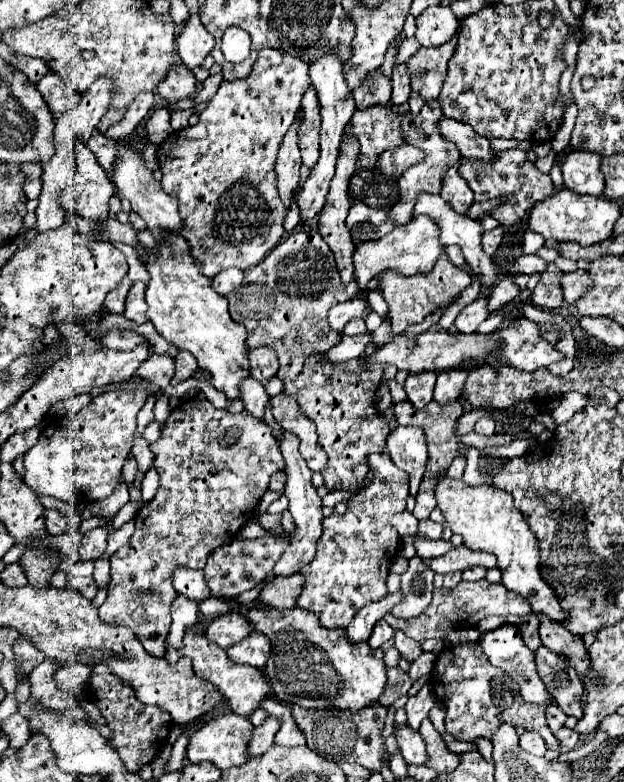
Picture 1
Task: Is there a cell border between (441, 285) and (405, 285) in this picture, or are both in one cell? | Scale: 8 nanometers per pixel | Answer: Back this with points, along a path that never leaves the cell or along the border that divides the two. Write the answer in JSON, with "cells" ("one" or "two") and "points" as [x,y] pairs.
{"cells":"one","points":[[432,288]]}

